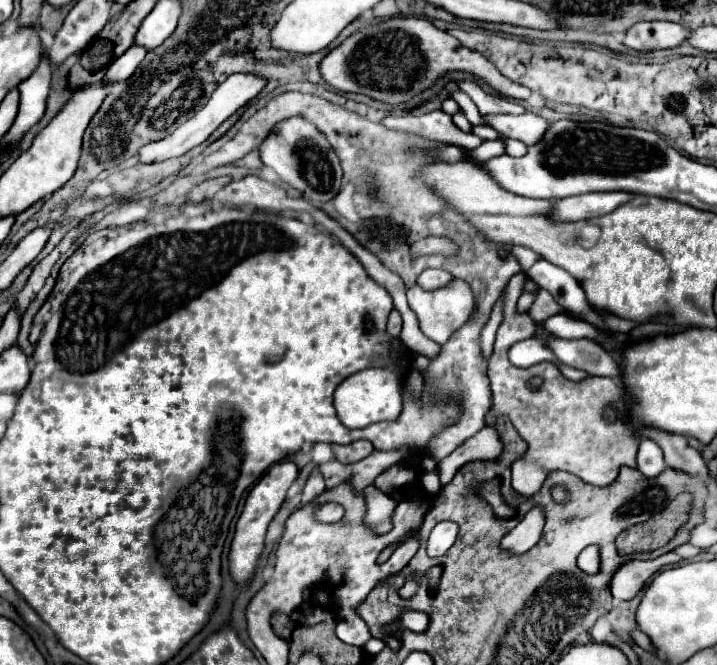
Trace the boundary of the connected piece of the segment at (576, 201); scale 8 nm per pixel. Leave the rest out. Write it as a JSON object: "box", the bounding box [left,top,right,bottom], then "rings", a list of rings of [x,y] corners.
{"box":[554,192,634,220],"rings":[[[592,192],[582,196],[572,196],[554,202],[554,216],[558,220],[586,220],[610,214],[618,206],[630,202],[634,194],[630,192]]]}

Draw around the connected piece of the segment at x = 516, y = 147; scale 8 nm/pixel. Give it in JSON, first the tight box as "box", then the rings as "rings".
{"box":[500,136,526,156],"rings":[[[500,136],[500,140],[504,142],[504,146],[506,146],[506,154],[508,154],[508,156],[524,156],[526,146],[524,146],[522,142],[518,142],[518,140],[510,140],[510,138],[504,138],[504,136]]]}

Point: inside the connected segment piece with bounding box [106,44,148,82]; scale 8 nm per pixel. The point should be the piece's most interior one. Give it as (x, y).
(123, 67)

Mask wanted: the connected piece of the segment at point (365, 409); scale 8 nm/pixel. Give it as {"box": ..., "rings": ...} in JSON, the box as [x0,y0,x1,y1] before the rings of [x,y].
{"box":[334,360,408,428],"rings":[[[402,360],[390,368],[366,368],[352,378],[346,378],[334,394],[334,406],[340,422],[348,428],[366,428],[374,422],[396,420],[396,416],[400,416],[400,370],[406,364],[408,360]]]}

